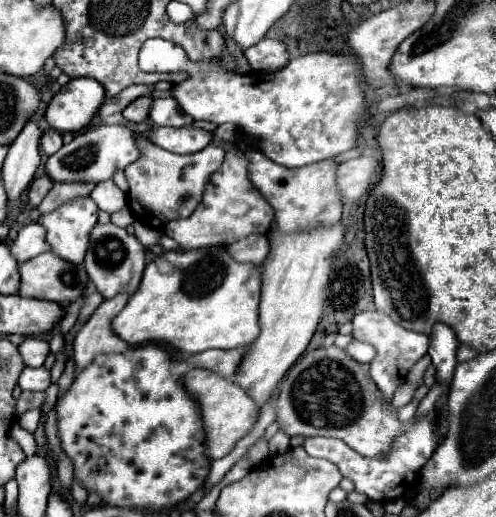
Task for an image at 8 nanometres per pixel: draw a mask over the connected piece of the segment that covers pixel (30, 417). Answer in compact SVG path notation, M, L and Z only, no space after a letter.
M33 409L19 416L17 423L28 432L34 433L40 423L40 419L41 411L39 409Z

